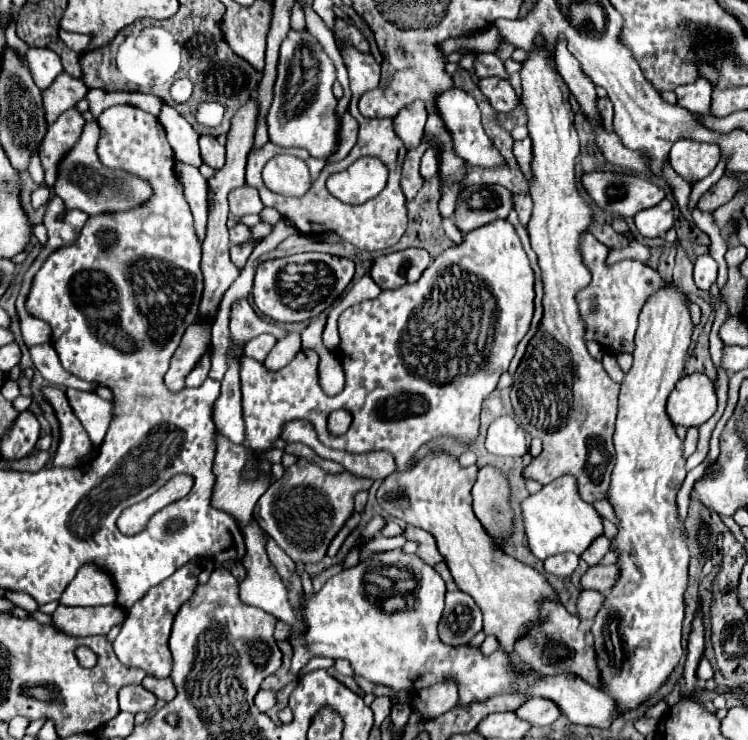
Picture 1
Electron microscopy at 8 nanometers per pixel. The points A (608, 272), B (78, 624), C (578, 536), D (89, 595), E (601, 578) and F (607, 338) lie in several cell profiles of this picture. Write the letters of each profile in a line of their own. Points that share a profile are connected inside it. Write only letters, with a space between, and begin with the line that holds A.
A F
B
C
D
E

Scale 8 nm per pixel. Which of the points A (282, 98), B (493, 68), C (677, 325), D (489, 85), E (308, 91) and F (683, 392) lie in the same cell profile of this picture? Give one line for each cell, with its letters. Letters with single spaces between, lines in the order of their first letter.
A E
B
C
D
F

